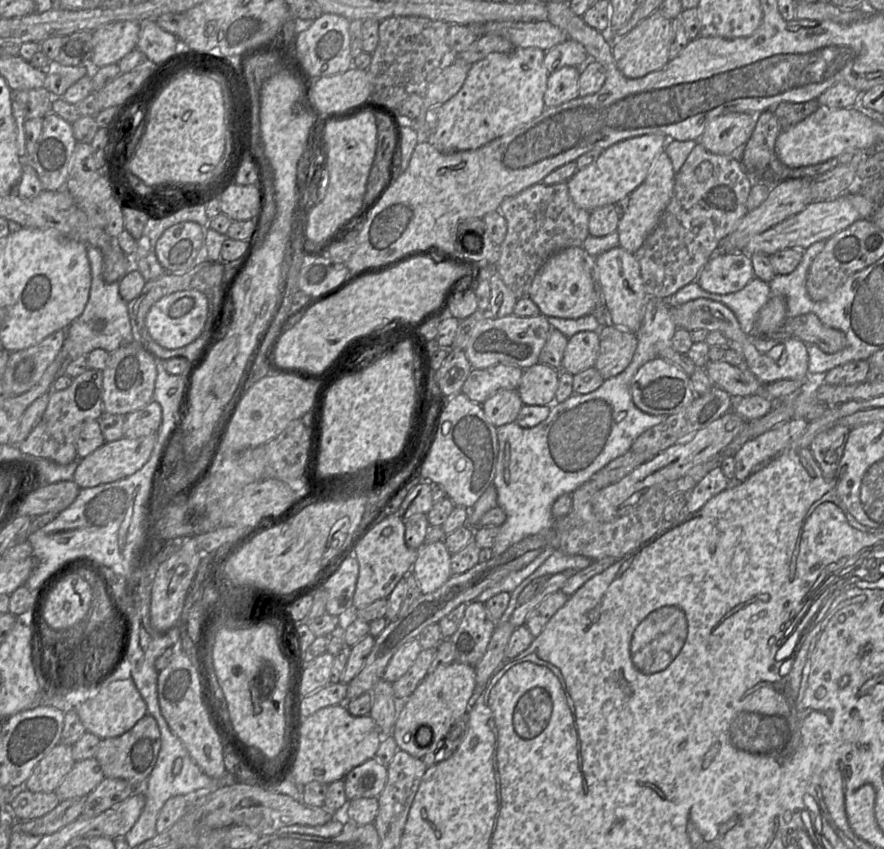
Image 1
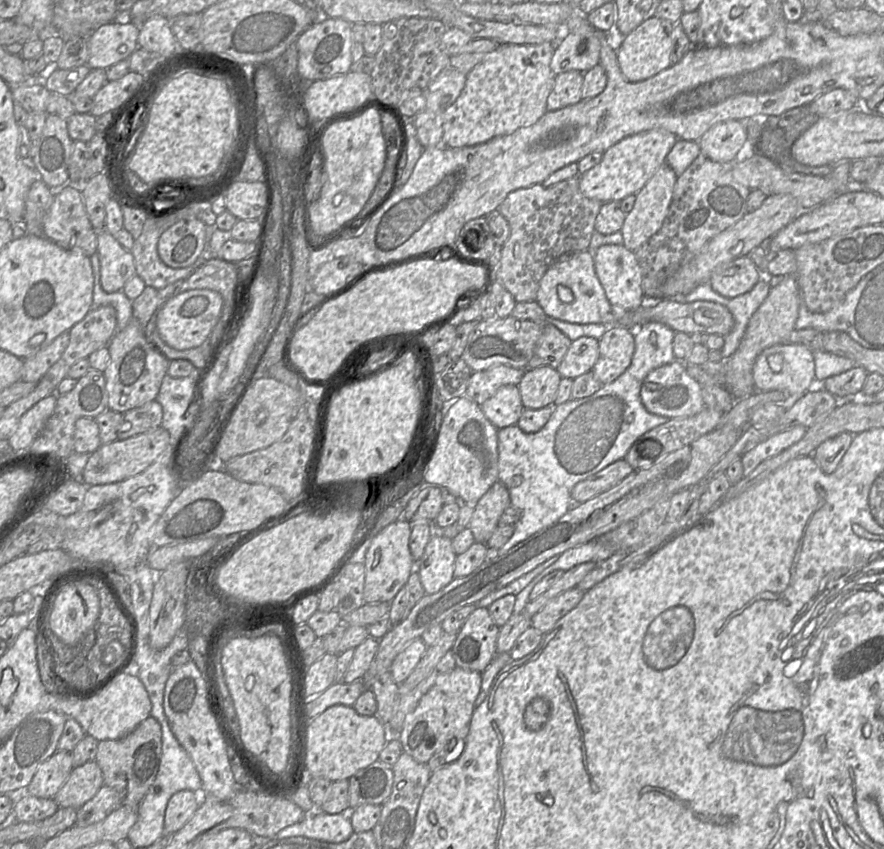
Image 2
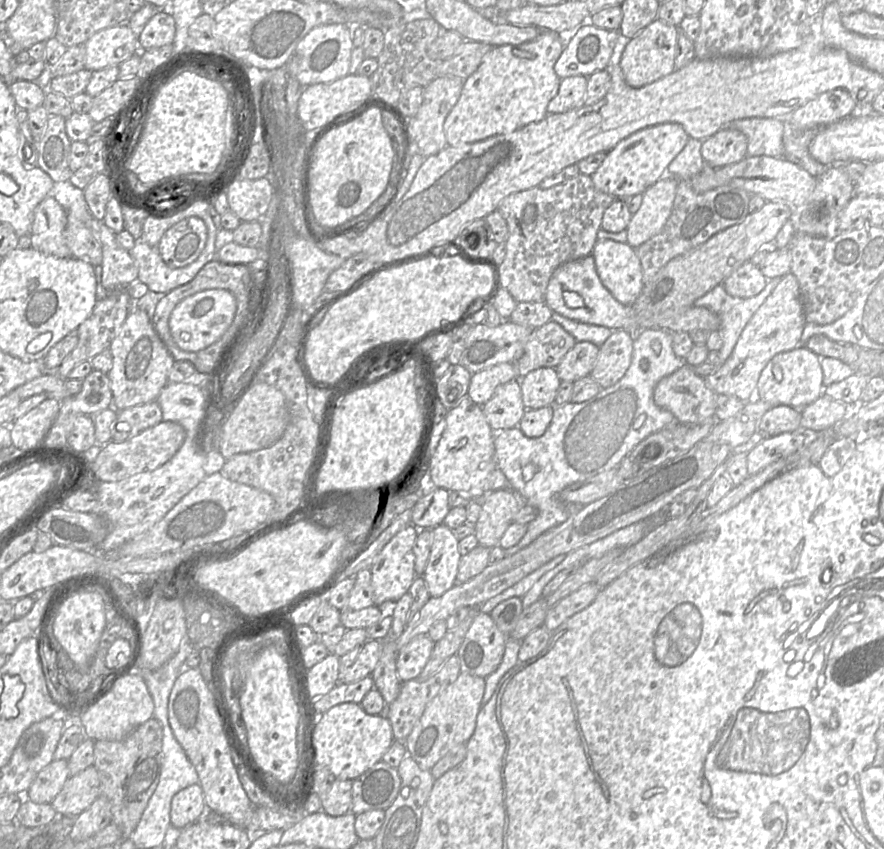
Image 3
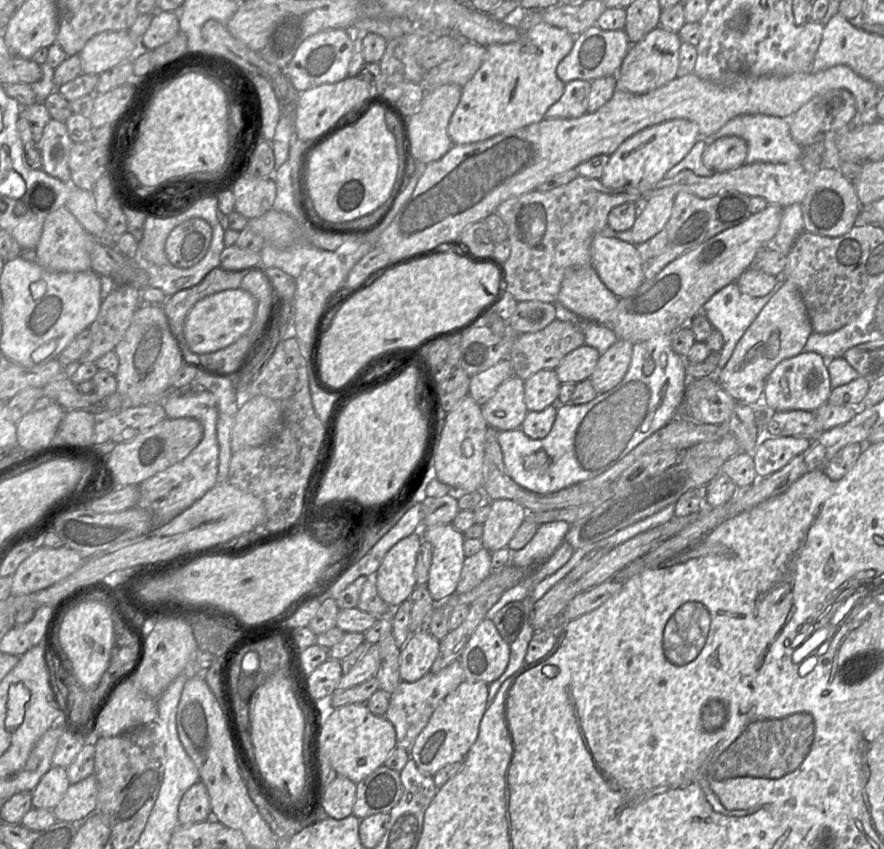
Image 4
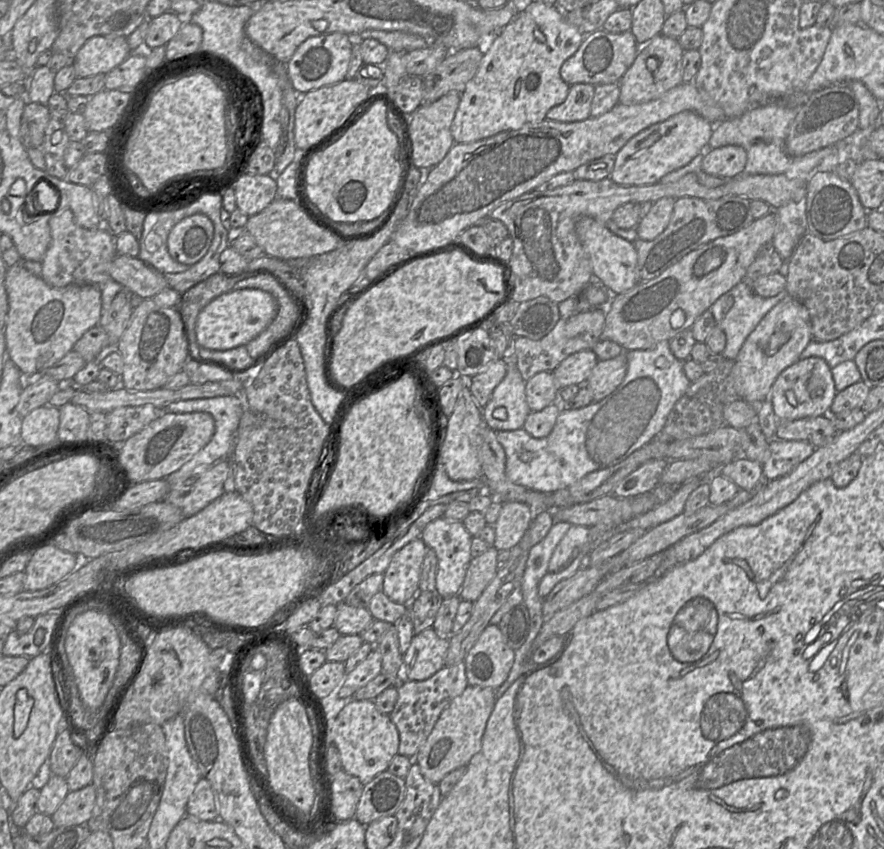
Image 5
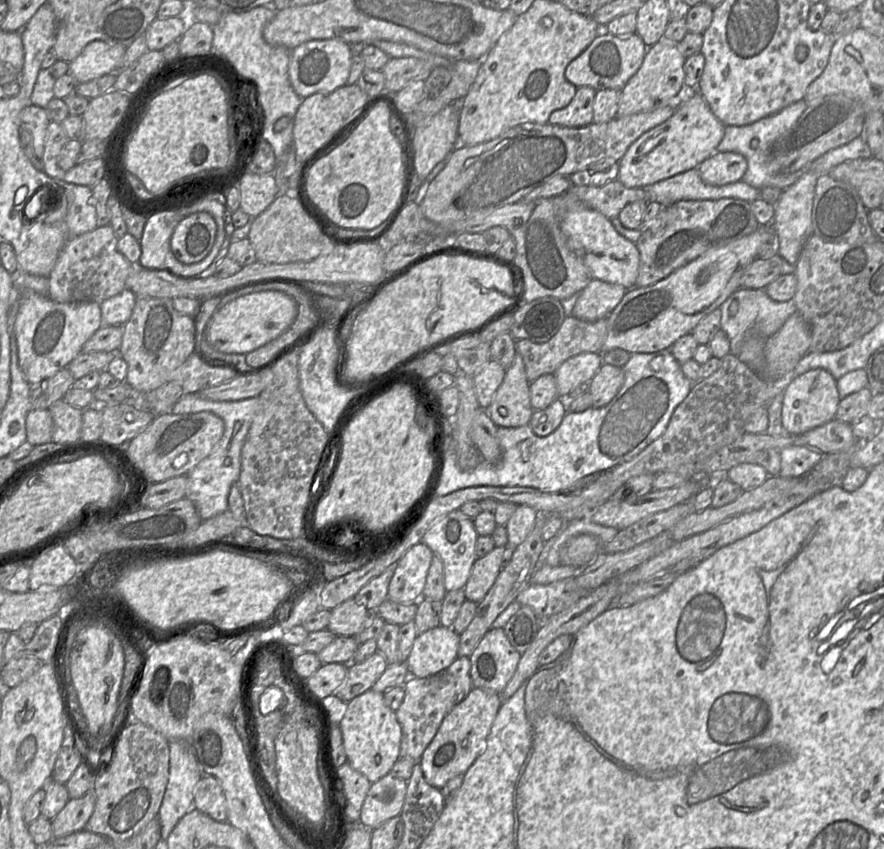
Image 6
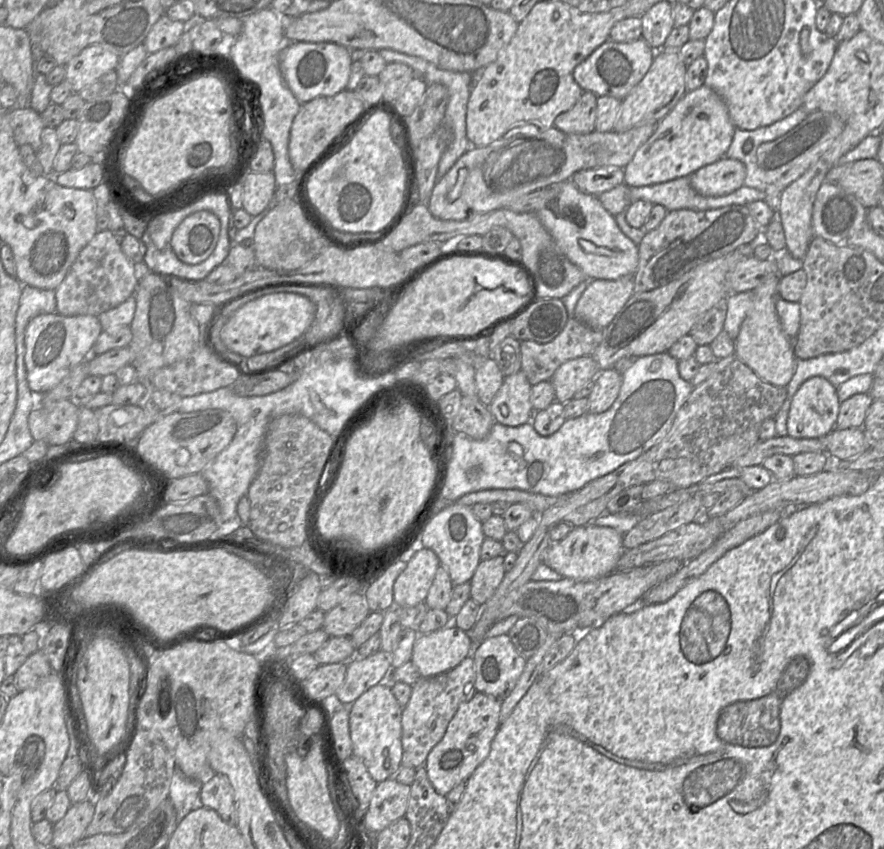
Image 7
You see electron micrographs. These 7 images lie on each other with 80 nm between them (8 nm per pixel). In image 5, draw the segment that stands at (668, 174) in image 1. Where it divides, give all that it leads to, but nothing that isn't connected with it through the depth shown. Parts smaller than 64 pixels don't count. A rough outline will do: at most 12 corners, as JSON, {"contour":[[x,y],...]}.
{"contour":[[675,199],[655,201],[636,226],[637,237],[650,241],[668,226]]}

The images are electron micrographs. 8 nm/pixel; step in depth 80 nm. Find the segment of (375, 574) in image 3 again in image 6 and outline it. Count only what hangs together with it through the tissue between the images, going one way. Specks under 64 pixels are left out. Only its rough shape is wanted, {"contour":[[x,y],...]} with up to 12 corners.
{"contour":[[422,542],[397,562],[387,599],[417,603],[433,555]]}

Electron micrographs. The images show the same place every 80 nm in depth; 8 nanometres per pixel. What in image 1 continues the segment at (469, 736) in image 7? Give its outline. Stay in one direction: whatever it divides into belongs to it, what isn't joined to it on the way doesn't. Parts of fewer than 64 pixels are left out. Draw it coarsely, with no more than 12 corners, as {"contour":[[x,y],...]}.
{"contour":[[434,665],[399,705],[398,748],[419,759],[466,714],[474,666]]}

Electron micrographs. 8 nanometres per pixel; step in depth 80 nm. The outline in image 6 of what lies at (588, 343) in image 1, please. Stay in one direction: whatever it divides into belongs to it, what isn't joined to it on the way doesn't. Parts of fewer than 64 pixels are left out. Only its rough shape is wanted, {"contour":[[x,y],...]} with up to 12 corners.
{"contour":[[584,352],[554,373],[558,397],[590,382],[602,364],[601,353]]}

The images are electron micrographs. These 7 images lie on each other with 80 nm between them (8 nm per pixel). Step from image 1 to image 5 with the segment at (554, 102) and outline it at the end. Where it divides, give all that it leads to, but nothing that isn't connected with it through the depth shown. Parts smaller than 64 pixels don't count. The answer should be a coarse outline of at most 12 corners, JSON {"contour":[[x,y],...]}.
{"contour":[[571,85],[565,101],[546,119],[576,122],[588,119],[595,86]]}

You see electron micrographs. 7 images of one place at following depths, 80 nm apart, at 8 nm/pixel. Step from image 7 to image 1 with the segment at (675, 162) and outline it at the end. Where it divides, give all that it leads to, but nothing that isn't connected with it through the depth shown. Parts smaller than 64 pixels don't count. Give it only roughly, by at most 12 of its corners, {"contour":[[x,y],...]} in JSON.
{"contour":[[663,135],[604,149],[566,182],[591,212],[630,195],[665,151]]}

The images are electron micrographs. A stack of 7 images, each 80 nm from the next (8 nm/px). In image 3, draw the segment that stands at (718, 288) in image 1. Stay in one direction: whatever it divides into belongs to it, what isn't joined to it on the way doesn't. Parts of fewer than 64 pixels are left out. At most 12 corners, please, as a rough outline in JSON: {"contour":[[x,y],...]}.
{"contour":[[747,261],[722,285],[730,296],[758,295],[767,282]]}

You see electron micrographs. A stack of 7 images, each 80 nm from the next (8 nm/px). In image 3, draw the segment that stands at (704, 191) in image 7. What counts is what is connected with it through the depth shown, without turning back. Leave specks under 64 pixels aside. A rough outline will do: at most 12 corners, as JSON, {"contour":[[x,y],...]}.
{"contour":[[729,126],[702,141],[707,166],[747,156],[746,136]]}

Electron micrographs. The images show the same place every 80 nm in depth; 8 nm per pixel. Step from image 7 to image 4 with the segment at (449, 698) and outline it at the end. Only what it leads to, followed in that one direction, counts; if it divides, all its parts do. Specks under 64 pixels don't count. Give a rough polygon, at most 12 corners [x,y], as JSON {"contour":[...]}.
{"contour":[[460,660],[401,681],[385,717],[410,750],[441,701],[464,680]]}

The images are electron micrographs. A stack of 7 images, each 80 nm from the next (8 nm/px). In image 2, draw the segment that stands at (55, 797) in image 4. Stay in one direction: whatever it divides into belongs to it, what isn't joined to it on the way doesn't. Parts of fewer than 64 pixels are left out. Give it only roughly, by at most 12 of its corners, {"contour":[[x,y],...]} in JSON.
{"contour":[[71,752],[38,767],[27,792],[54,798],[72,770]]}

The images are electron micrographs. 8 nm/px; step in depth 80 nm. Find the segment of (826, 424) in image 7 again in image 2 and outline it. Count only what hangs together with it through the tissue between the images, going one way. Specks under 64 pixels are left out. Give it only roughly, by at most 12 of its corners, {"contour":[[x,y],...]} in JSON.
{"contour":[[768,347],[754,363],[756,391],[789,400],[818,385],[813,352]]}

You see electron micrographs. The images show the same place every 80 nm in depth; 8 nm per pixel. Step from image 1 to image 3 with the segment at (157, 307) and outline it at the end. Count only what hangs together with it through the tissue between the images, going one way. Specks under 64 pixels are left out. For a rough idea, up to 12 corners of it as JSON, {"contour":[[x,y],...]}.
{"contour":[[209,289],[181,301],[169,318],[186,352],[217,342],[236,315],[235,296]]}

